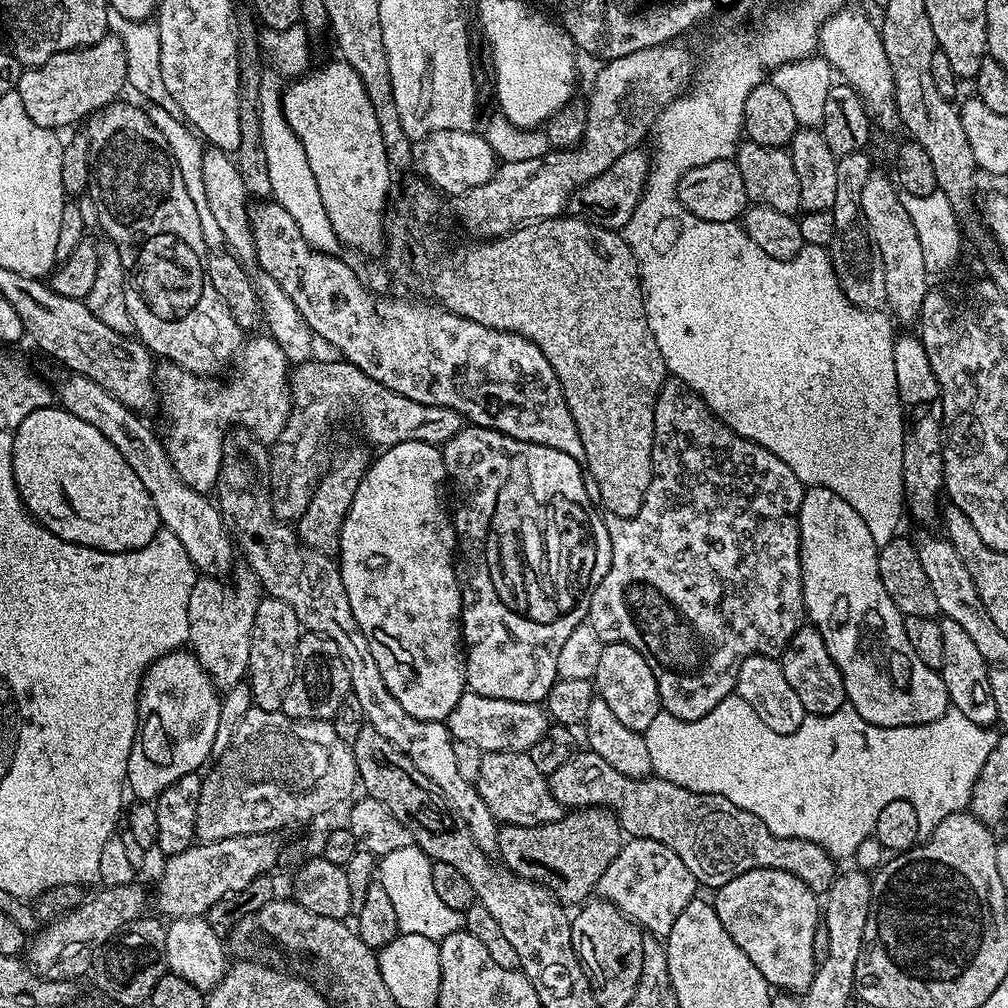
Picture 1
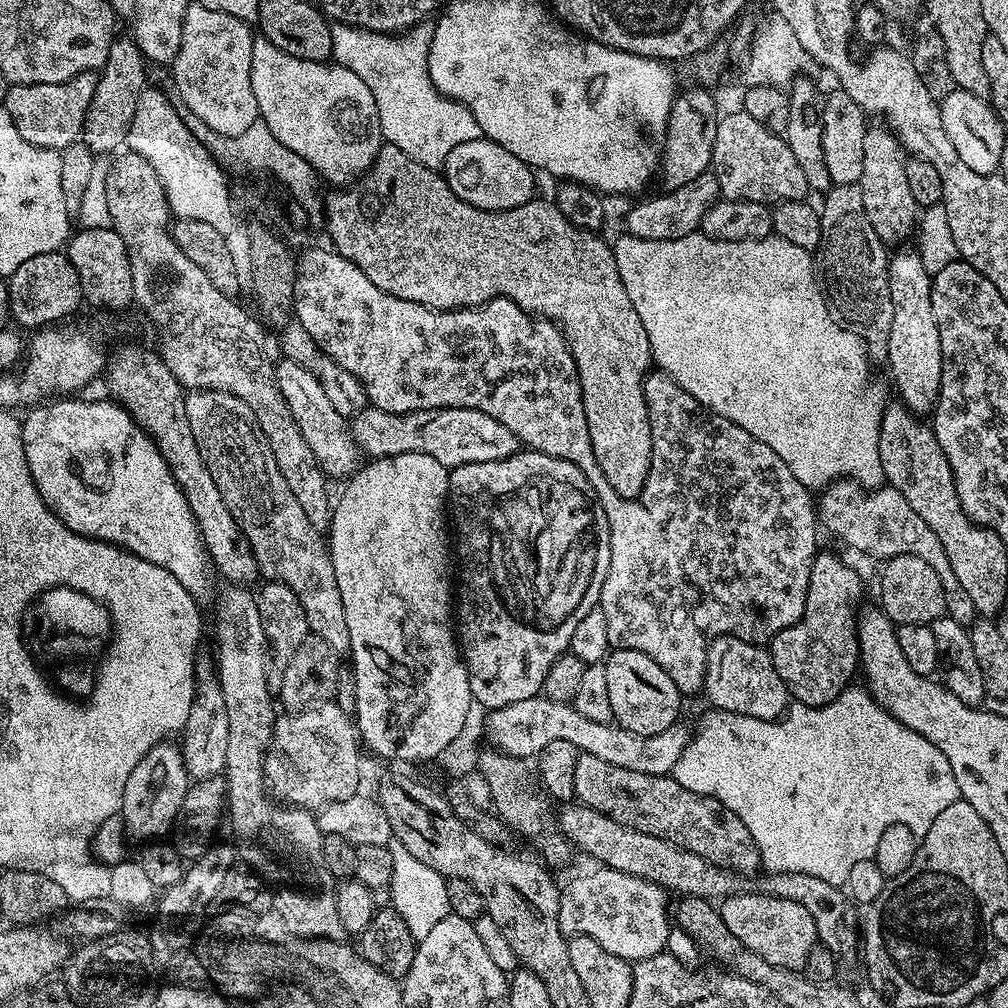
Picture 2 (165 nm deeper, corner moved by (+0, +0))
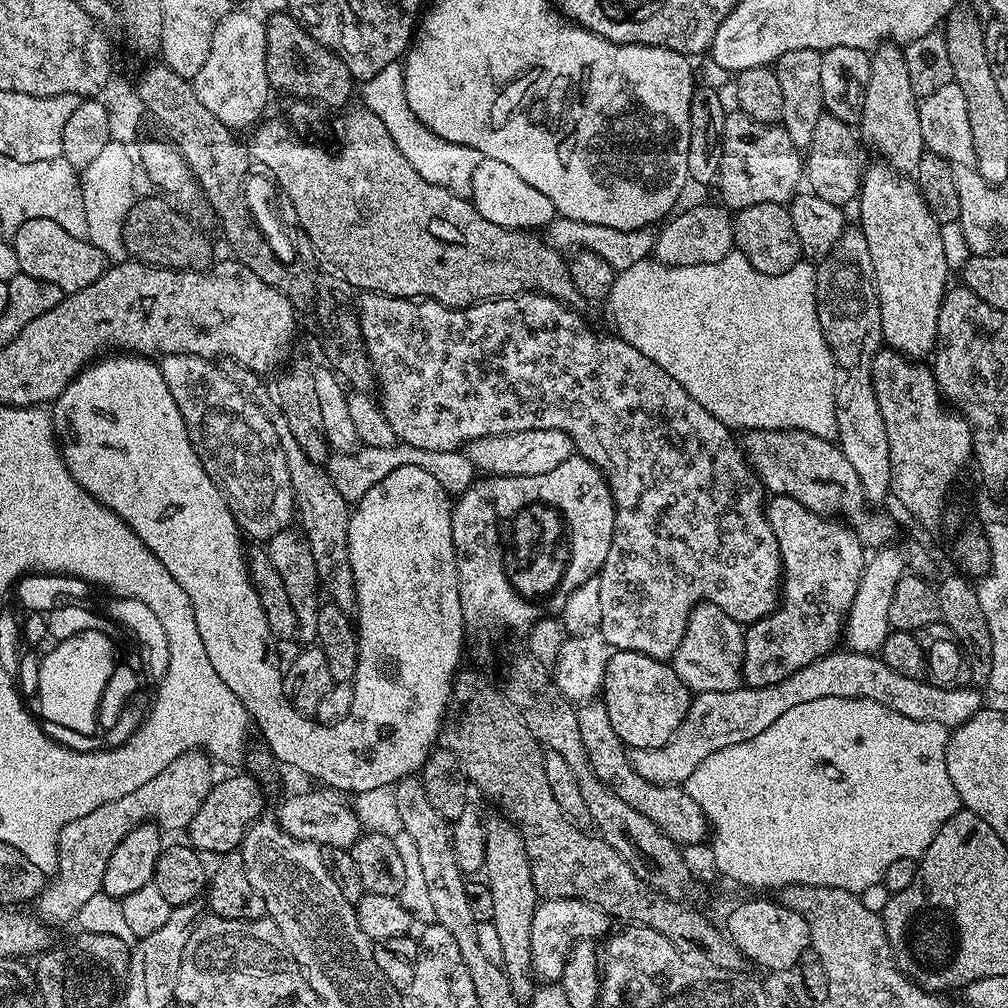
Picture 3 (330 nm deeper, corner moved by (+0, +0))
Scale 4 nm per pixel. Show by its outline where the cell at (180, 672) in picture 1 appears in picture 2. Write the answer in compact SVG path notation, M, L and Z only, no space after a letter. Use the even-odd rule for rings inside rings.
M172 742L155 744L134 766L130 778L126 778L126 790L122 794L122 806L118 813L124 822L124 835L129 841L152 842L164 838L180 818L182 802L190 787L190 777L184 765L184 753Z

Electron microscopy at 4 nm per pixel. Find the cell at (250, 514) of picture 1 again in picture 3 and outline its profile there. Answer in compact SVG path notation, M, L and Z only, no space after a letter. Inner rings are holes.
M170 354L158 360L162 378L170 386L170 395L178 402L190 442L210 478L218 485L228 499L230 510L241 533L253 536L260 542L267 542L271 536L289 527L294 520L290 470L286 470L286 454L274 434L274 426L268 421L268 412L260 409L226 373L215 368L211 359L194 354Z

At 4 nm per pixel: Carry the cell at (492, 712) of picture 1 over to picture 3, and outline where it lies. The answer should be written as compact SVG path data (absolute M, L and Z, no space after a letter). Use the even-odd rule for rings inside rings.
M837 650L818 658L810 666L802 666L802 670L777 684L761 688L741 686L733 692L693 695L686 718L670 742L657 748L631 749L630 759L634 770L638 770L642 778L655 784L680 786L690 778L690 774L694 774L694 770L698 770L698 766L702 766L702 762L706 762L706 758L710 758L710 754L718 754L718 750L726 750L726 746L738 746L738 742L755 738L766 730L766 726L774 726L774 722L778 722L786 710L818 698L862 698L878 702L898 714L906 714L906 718L914 718L918 722L938 722L938 726L951 730L970 722L970 718L985 707L986 700L980 697L979 691L981 689L976 686L943 688L927 679L906 678L906 674L890 670L879 655Z

